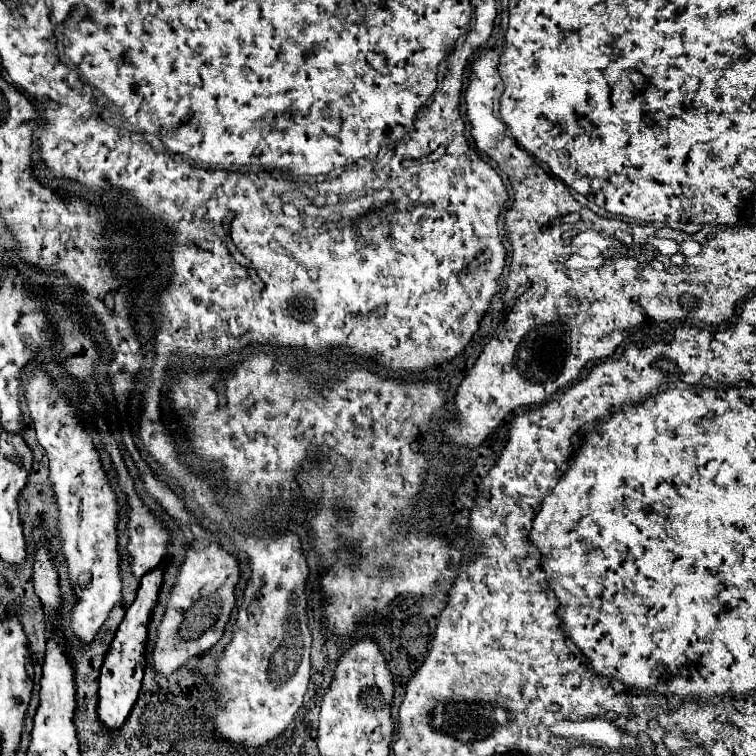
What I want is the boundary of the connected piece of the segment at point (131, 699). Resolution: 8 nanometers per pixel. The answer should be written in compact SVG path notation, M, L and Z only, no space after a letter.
M161 566L141 578L137 600L129 606L125 620L121 622L121 626L109 646L109 652L105 656L101 676L99 676L97 718L107 734L113 734L115 730L121 728L121 724L125 724L125 718L129 716L129 712L137 700L137 692L141 688L141 678L143 678L143 652L145 652L145 640L147 640L147 622L149 622L151 610L157 602L157 592L159 592L161 580L163 580Z

